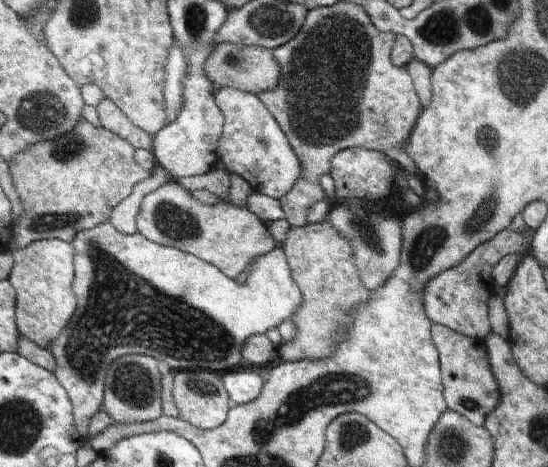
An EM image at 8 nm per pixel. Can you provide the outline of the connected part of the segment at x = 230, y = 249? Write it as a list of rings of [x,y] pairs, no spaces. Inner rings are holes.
[[[177,181],[162,184],[149,193],[140,204],[136,218],[138,232],[151,242],[175,247],[212,264],[230,279],[236,279],[256,256],[267,254],[280,246],[263,222],[247,207],[221,203],[214,207],[199,204]]]

